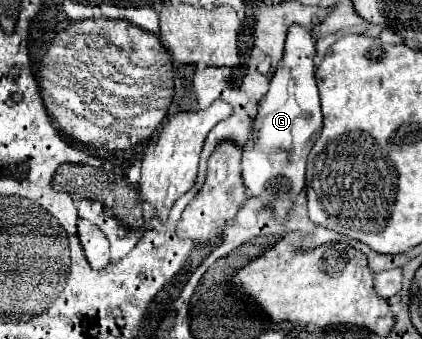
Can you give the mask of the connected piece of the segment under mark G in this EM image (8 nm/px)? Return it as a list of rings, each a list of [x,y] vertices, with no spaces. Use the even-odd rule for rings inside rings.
[[[299,24],[289,26],[283,60],[271,78],[269,92],[259,102],[259,112],[257,112],[255,124],[253,124],[253,148],[247,148],[243,152],[243,182],[251,196],[261,198],[275,210],[277,220],[285,220],[287,210],[291,210],[297,194],[303,190],[305,162],[307,162],[307,156],[309,156],[315,140],[319,138],[322,131],[323,117],[320,96],[317,94],[317,86],[315,86],[315,62],[313,62],[315,52],[317,52],[317,48],[315,48],[315,40],[311,38],[311,30],[307,30]]]

